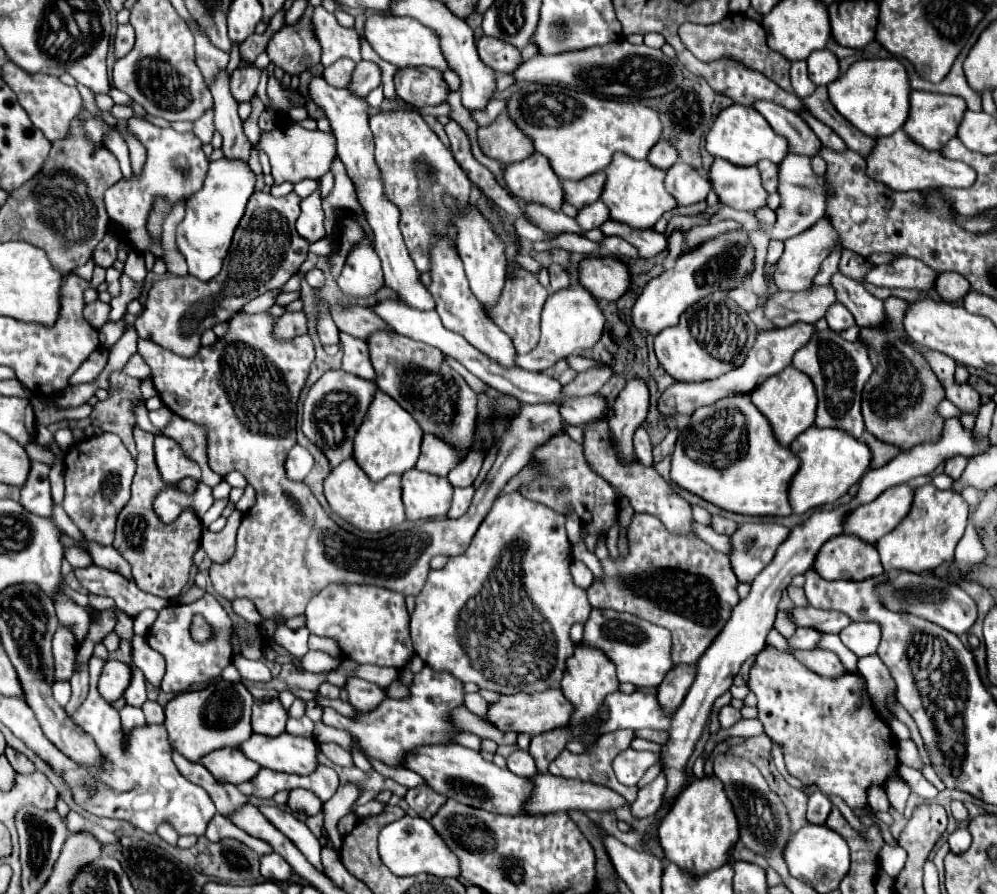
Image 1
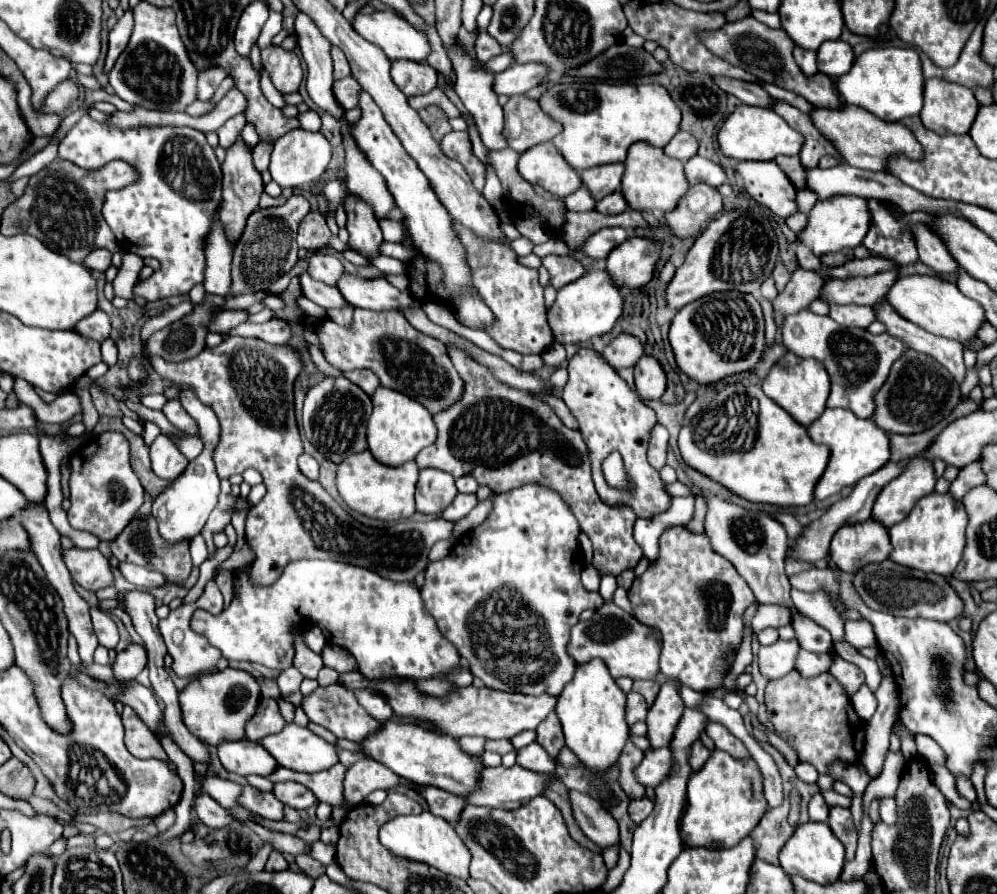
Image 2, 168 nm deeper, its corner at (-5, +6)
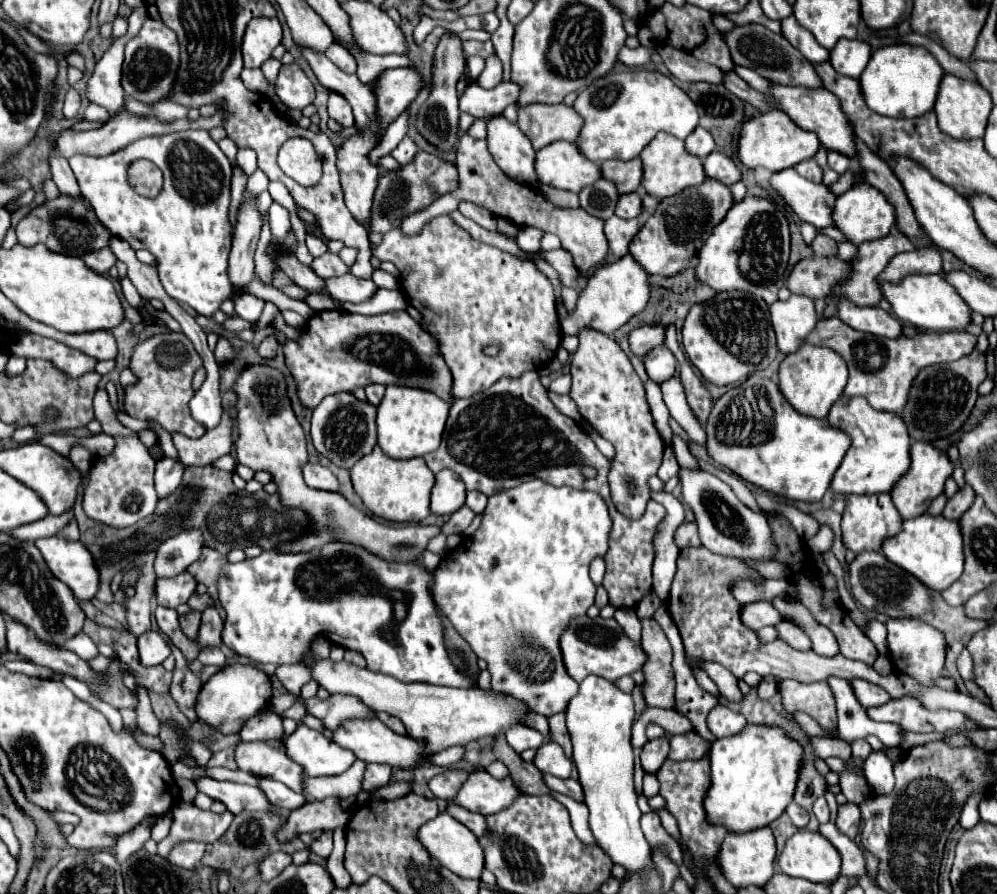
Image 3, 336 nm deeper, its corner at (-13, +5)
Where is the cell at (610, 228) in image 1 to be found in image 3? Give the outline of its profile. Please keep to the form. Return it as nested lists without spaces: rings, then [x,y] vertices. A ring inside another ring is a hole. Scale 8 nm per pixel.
[[[462,134],[460,142],[458,142],[458,150],[456,150],[456,168],[458,168],[460,186],[454,192],[440,196],[434,204],[430,204],[422,212],[408,216],[400,226],[404,236],[412,236],[412,234],[420,232],[420,228],[424,224],[428,224],[428,220],[432,220],[440,214],[454,212],[458,208],[460,200],[466,200],[466,202],[474,202],[474,204],[490,210],[496,216],[508,218],[518,226],[536,226],[536,228],[542,228],[544,232],[556,234],[562,242],[562,248],[572,254],[574,264],[580,272],[588,272],[588,270],[600,266],[602,260],[606,258],[608,242],[606,242],[606,236],[602,230],[604,228],[602,220],[590,216],[582,208],[576,208],[576,210],[558,208],[550,200],[546,200],[540,192],[536,192],[534,188],[528,188],[528,186],[522,186],[522,184],[510,180],[494,162],[492,154],[488,152],[486,140],[474,140],[472,136]]]

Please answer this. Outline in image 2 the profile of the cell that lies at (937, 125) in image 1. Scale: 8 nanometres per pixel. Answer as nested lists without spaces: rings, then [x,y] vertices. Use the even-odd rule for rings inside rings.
[[[928,79],[924,85],[924,107],[920,119],[924,127],[940,135],[962,135],[970,131],[978,101],[968,87]]]

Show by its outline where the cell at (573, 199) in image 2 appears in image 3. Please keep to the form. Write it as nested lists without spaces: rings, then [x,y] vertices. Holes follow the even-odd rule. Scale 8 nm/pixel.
[[[600,178],[594,184],[582,188],[578,196],[580,196],[580,206],[588,214],[600,220],[608,220],[610,216],[614,216],[614,208],[620,194],[616,190],[616,184],[612,184],[606,178]]]

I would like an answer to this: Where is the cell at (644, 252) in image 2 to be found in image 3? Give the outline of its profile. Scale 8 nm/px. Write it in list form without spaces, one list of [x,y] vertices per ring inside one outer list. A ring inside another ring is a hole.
[[[706,178],[698,186],[684,188],[676,196],[666,196],[658,202],[656,212],[648,218],[648,222],[632,240],[630,254],[636,258],[638,264],[642,264],[644,270],[648,270],[648,274],[674,276],[684,270],[686,258],[698,254],[698,250],[704,246],[716,224],[724,220],[732,204],[732,190],[726,184],[720,184],[712,178]]]

